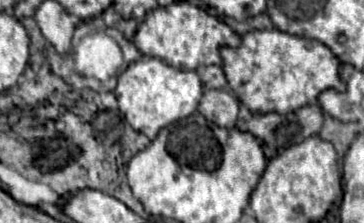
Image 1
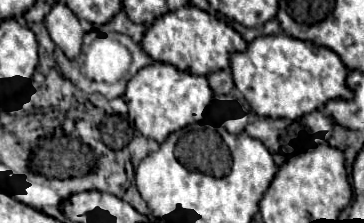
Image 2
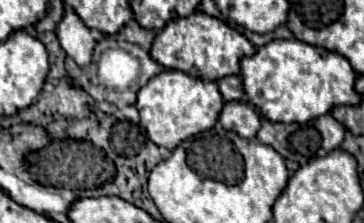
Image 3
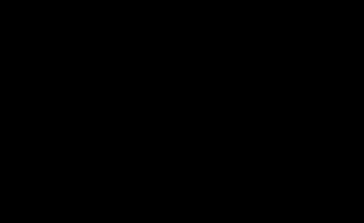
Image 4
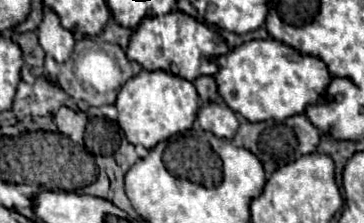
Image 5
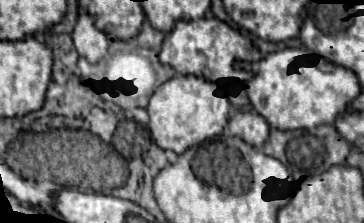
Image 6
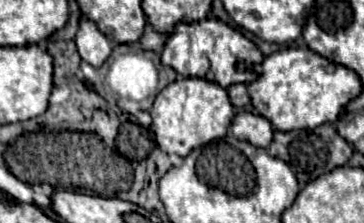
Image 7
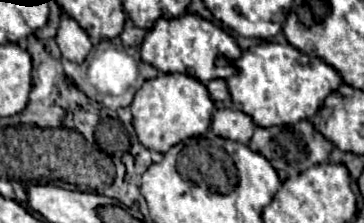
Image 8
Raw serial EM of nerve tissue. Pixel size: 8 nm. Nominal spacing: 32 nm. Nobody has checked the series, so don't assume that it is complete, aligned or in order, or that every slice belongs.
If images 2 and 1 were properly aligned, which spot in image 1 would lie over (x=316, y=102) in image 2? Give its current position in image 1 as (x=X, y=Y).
(x=307, y=97)

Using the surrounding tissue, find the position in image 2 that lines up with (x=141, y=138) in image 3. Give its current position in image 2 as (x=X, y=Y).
(x=129, y=131)

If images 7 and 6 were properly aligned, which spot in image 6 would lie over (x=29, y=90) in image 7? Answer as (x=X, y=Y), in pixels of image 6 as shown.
(x=26, y=85)

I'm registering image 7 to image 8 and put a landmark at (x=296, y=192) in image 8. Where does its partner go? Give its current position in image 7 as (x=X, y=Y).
(x=316, y=198)

